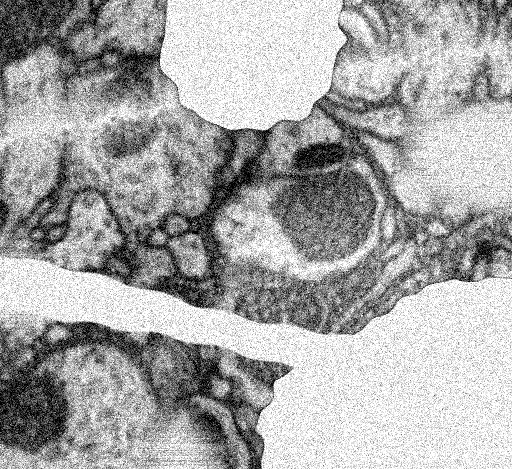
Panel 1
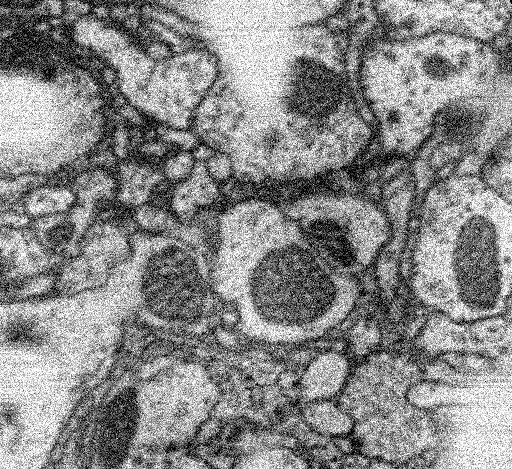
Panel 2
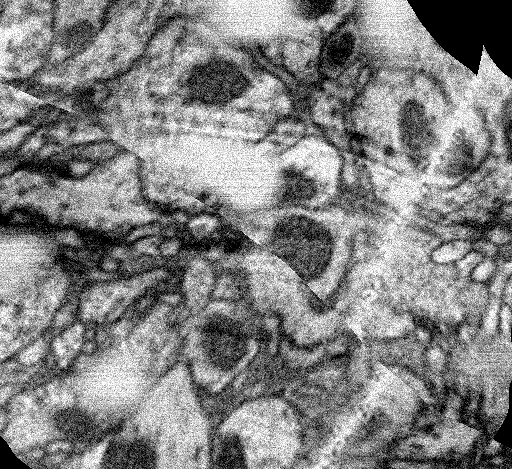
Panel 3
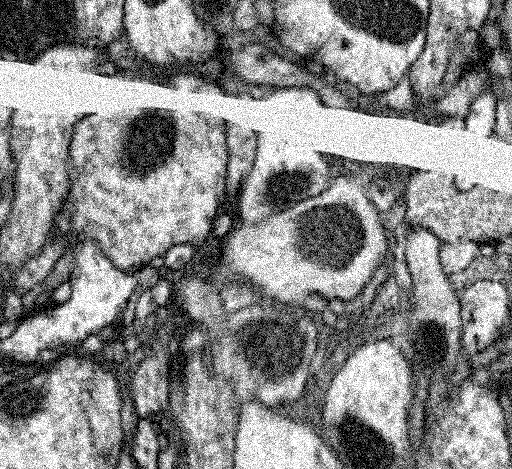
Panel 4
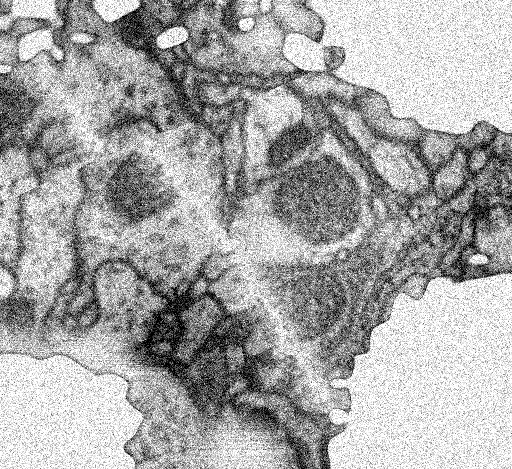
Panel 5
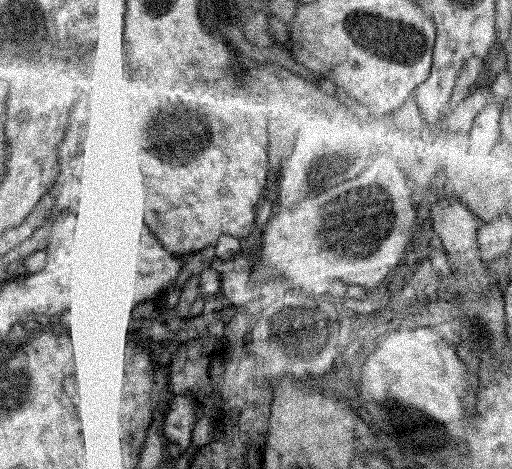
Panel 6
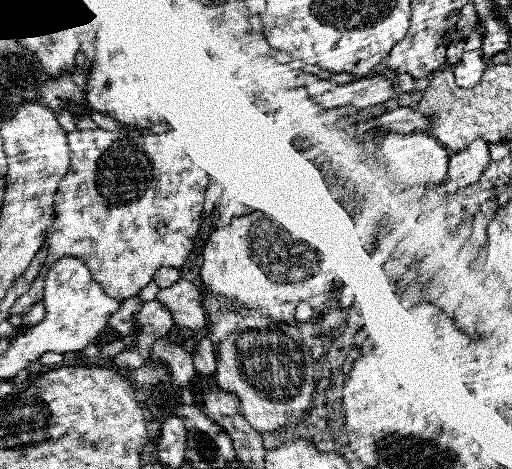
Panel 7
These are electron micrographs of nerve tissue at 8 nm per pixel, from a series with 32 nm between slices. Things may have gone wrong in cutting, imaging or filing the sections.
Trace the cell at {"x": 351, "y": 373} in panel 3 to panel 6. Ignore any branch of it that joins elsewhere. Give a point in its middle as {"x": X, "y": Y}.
{"x": 440, "y": 261}

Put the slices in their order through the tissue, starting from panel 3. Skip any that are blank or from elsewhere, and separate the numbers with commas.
3, 4, 6, 2, 7, 5, 1

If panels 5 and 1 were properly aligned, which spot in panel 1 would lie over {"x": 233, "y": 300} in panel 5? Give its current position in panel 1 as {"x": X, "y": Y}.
{"x": 188, "y": 263}

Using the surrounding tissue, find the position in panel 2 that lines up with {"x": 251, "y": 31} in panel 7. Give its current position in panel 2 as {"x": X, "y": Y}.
{"x": 434, "y": 170}

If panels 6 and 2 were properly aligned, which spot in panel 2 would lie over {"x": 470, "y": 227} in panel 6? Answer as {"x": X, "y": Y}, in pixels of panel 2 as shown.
{"x": 327, "y": 394}

